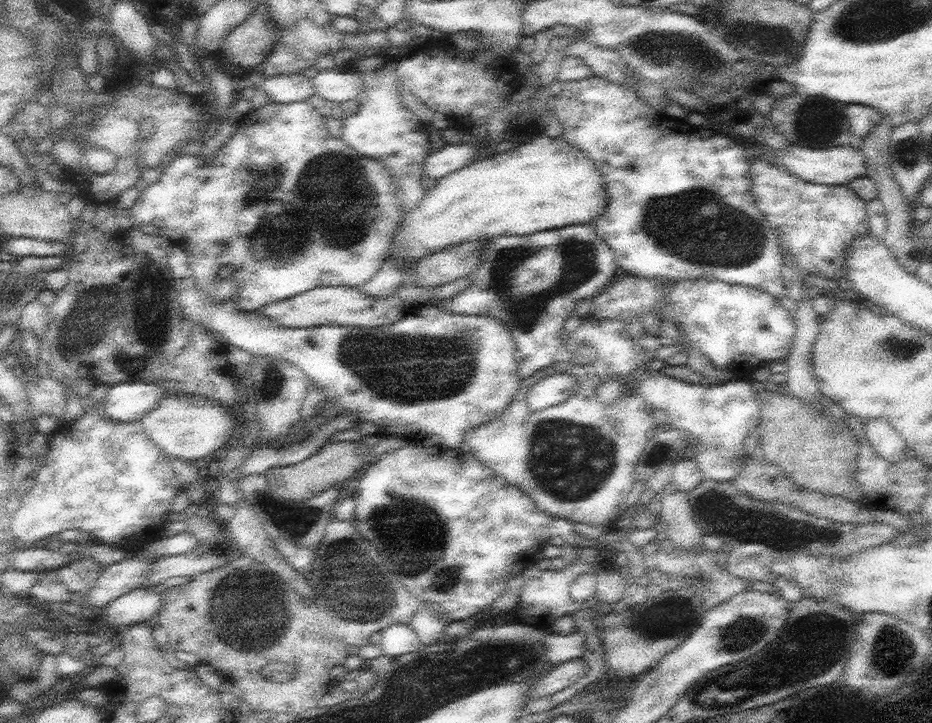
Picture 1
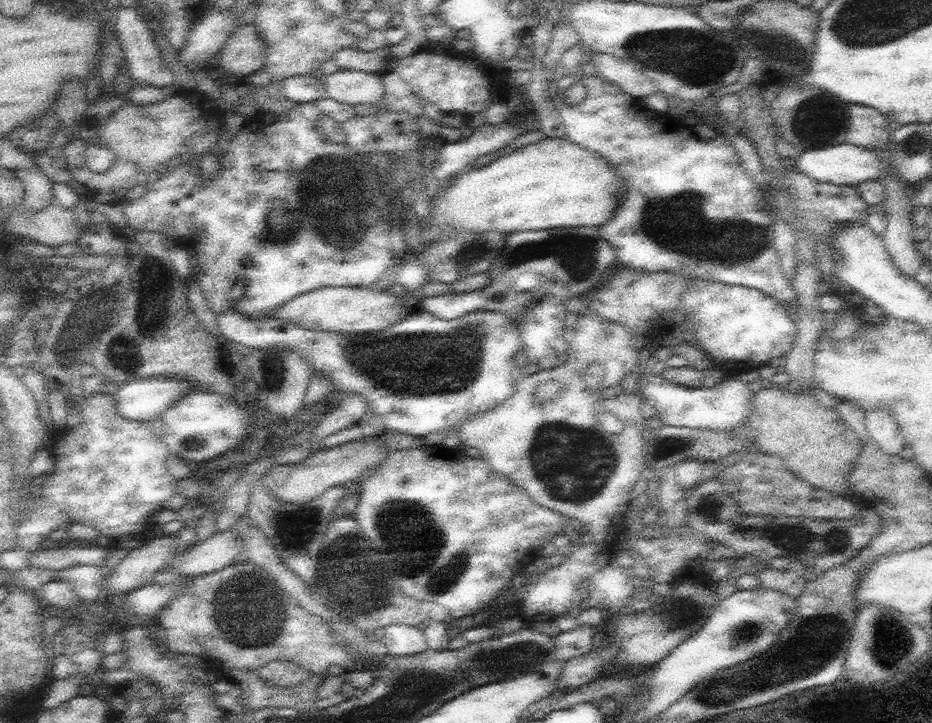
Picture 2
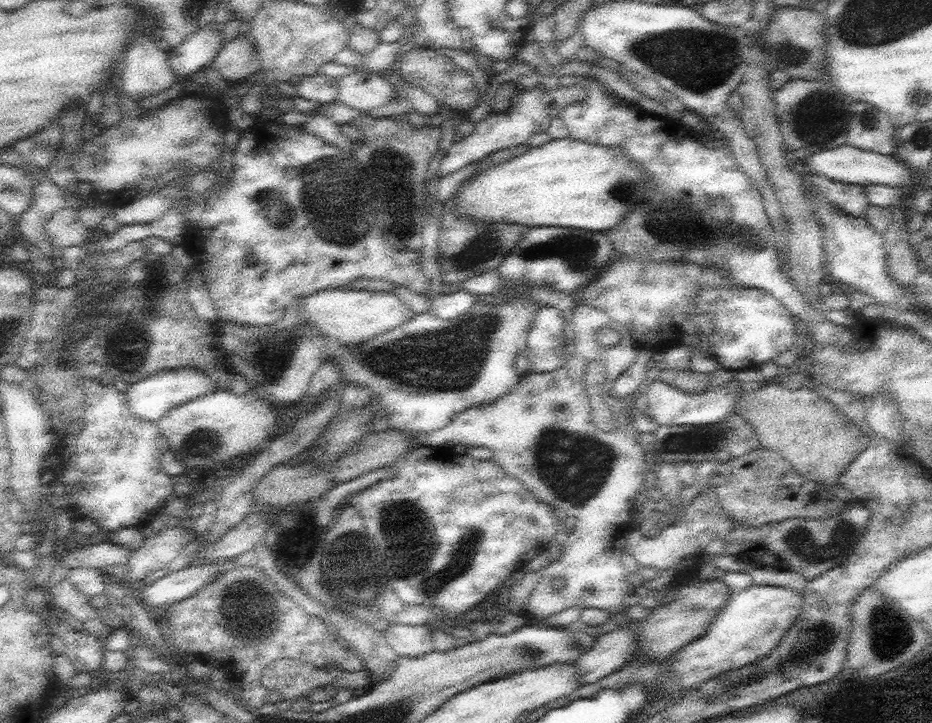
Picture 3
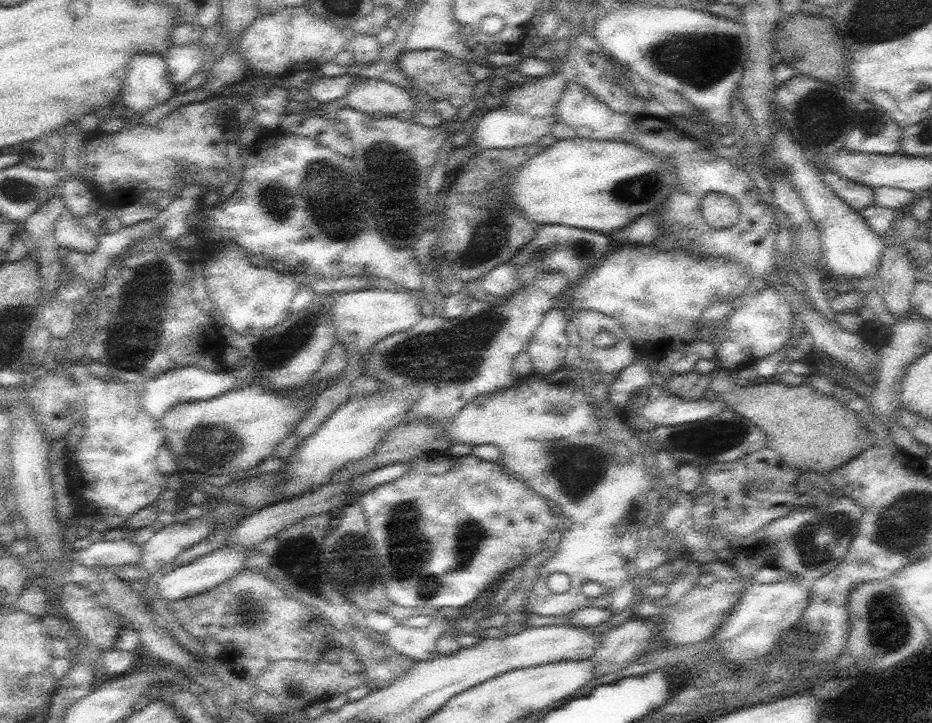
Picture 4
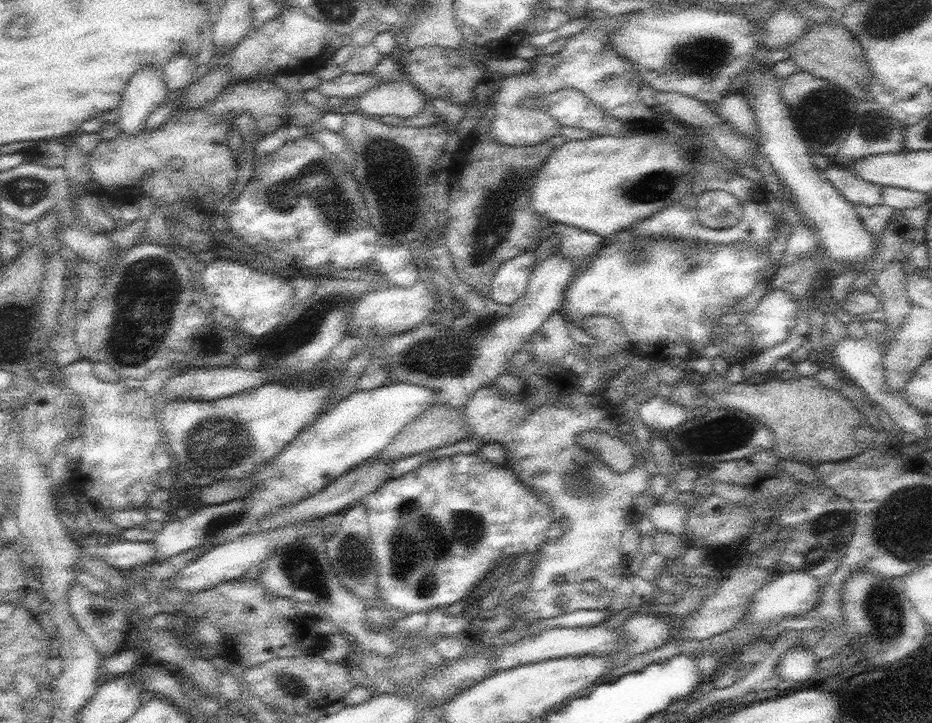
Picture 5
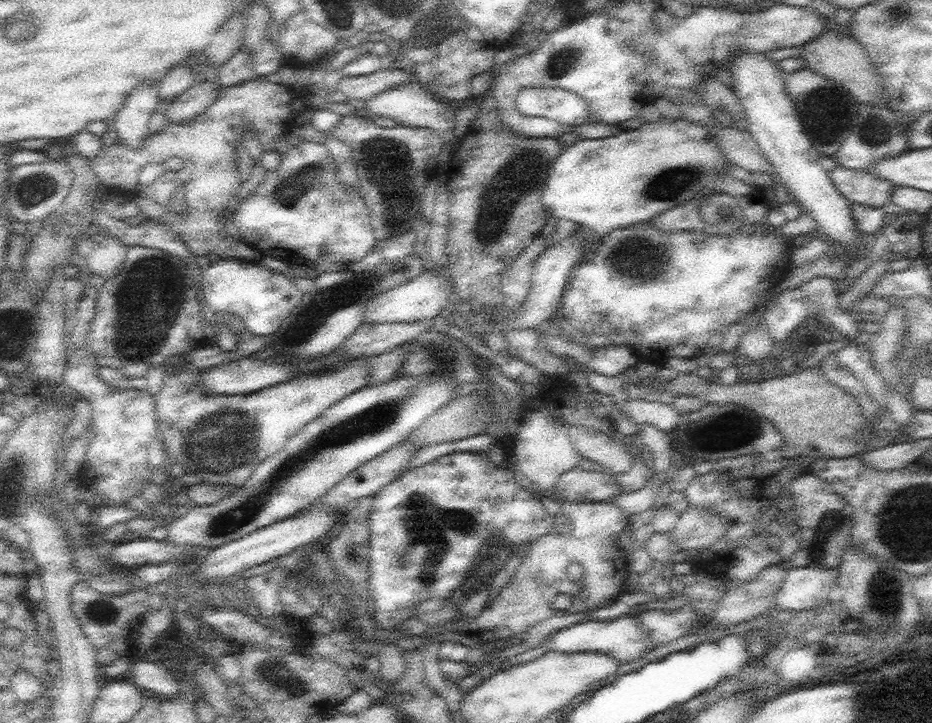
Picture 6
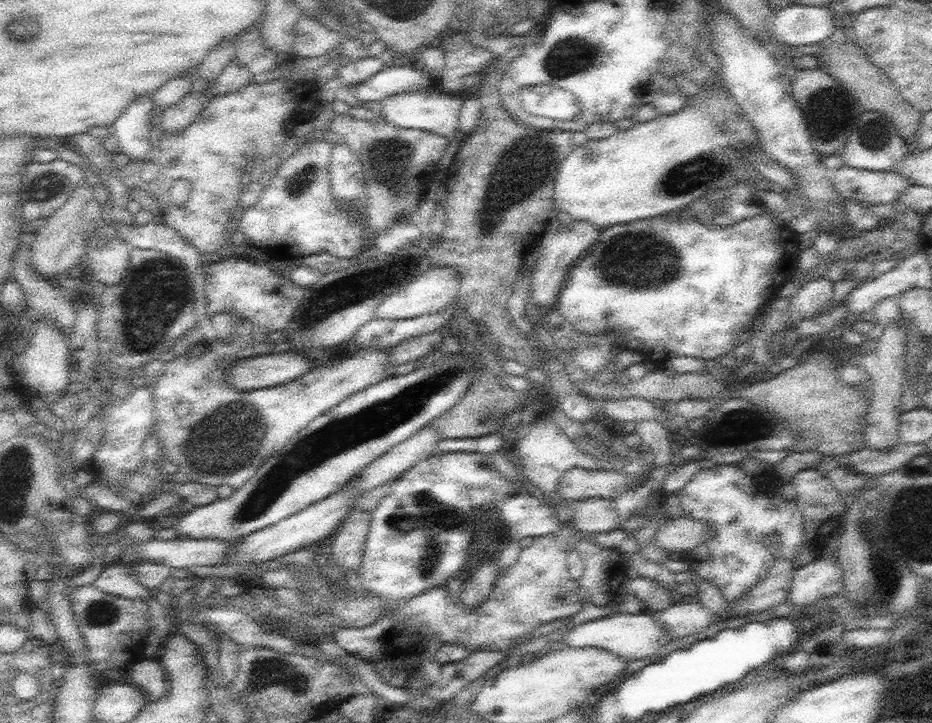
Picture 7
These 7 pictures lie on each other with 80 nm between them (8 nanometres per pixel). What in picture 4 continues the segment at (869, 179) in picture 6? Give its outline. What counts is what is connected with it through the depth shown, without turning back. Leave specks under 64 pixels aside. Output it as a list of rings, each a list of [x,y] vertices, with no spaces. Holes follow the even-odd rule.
[[[830,170],[823,171],[823,179],[856,212],[862,212],[864,208],[875,204],[873,188],[867,184],[854,183],[853,180]]]

